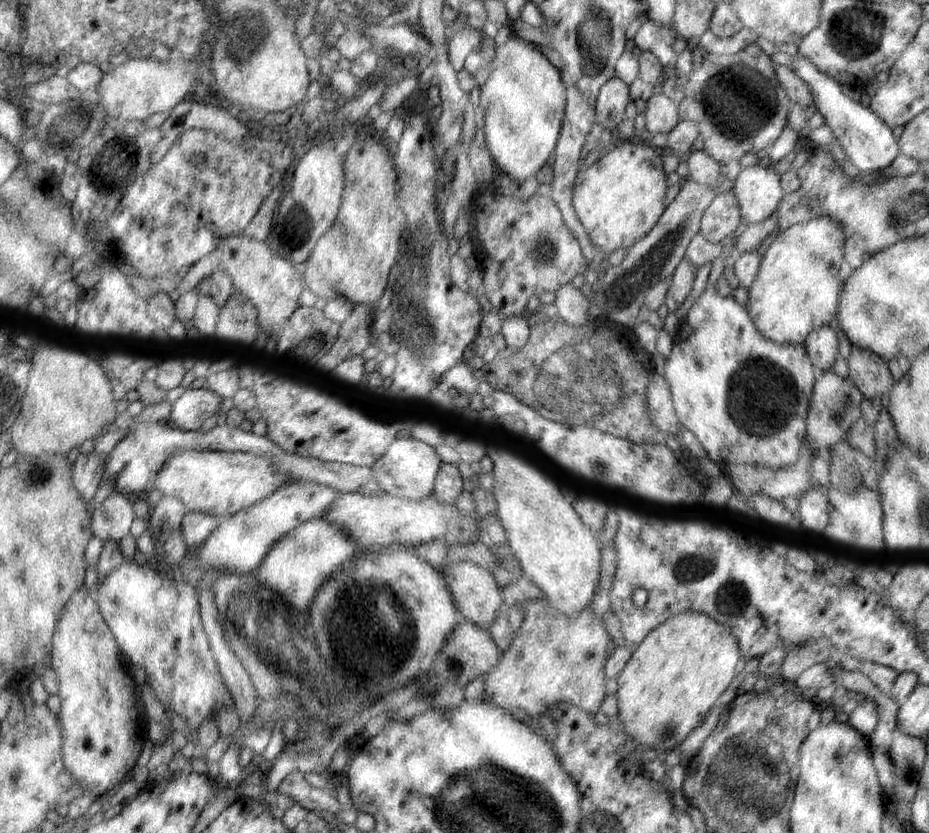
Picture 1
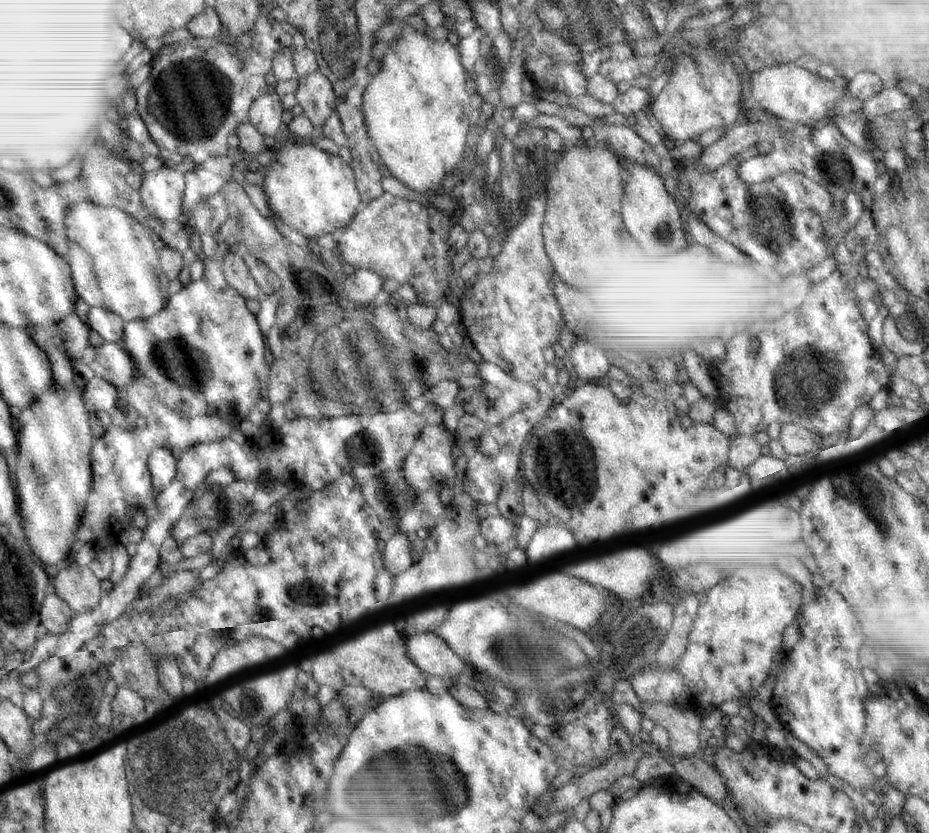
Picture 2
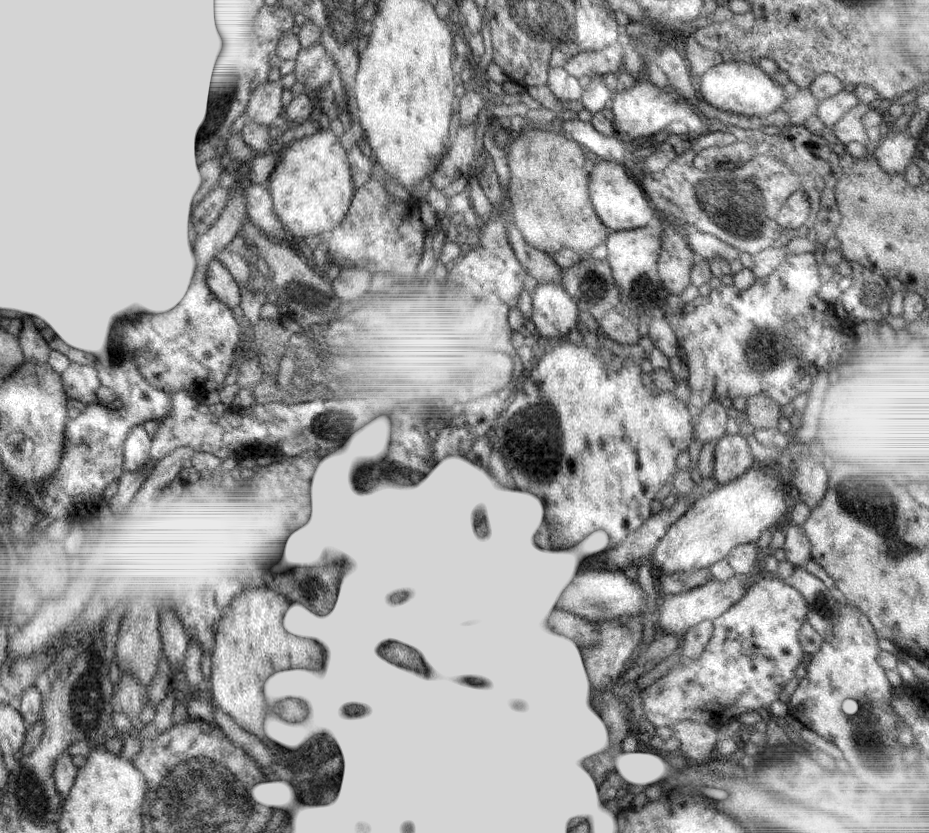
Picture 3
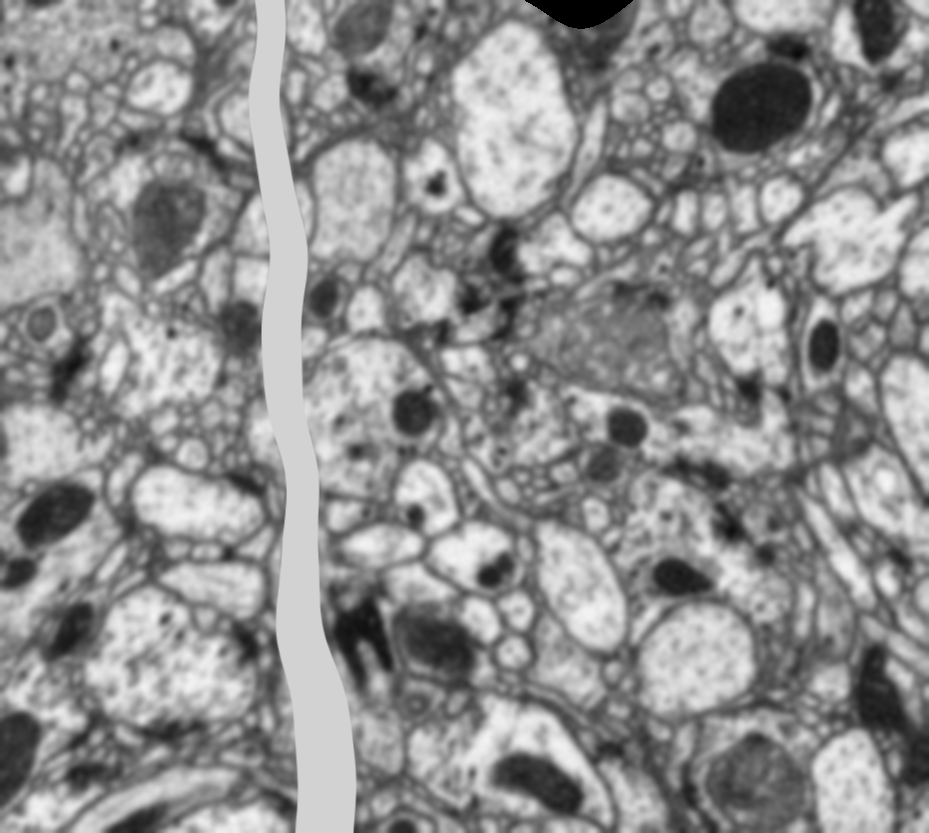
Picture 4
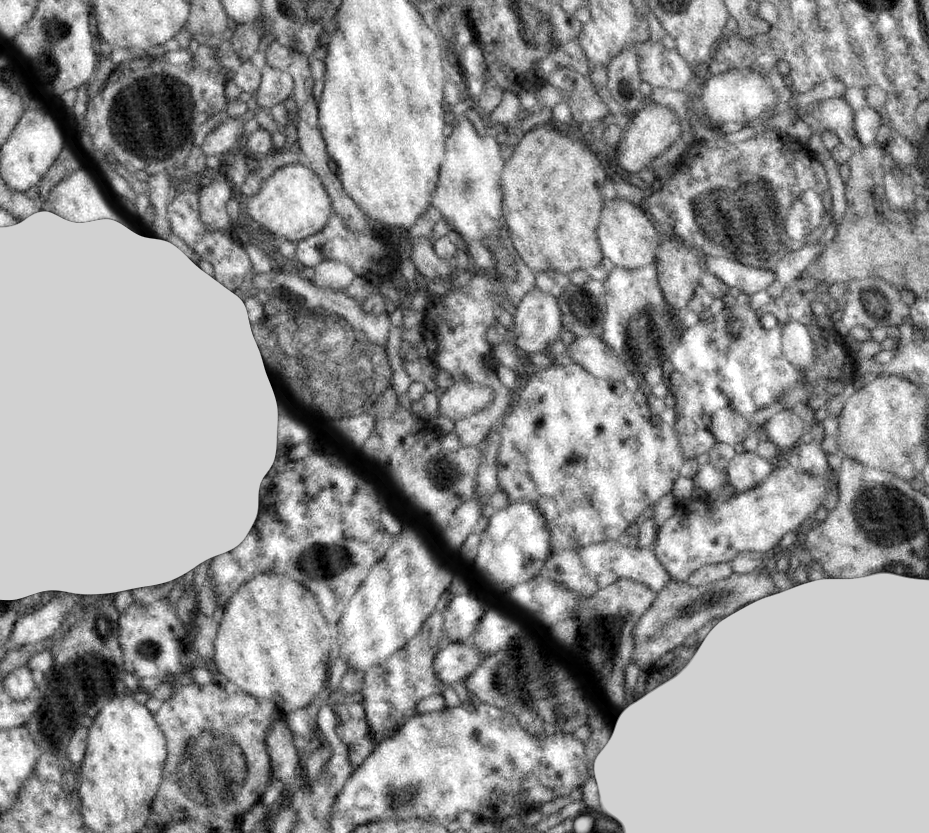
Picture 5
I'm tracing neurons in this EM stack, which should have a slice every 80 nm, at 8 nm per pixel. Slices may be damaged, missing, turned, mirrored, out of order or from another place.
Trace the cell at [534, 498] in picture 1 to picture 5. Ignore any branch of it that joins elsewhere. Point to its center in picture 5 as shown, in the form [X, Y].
[403, 589]

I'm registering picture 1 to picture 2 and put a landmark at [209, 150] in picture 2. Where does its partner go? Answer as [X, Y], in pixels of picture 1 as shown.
[717, 155]

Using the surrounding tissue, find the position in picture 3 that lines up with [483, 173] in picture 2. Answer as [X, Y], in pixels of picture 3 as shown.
[461, 155]

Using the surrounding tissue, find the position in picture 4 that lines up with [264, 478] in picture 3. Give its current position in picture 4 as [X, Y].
[701, 502]

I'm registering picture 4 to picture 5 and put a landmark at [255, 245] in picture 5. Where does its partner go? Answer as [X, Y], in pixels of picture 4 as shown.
[637, 245]

